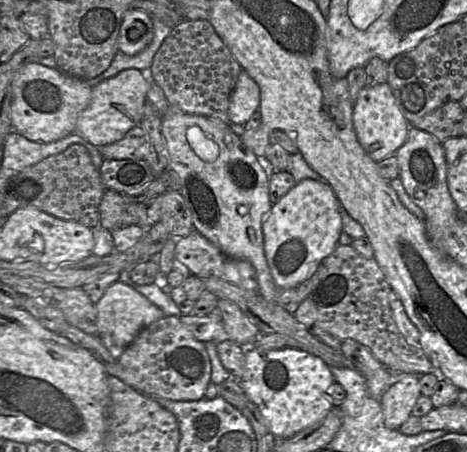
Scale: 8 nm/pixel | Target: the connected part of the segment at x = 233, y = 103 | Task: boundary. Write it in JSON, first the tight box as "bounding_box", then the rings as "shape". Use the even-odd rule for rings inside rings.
{"bounding_box":[229,70,260,124],"shape":[[[240,70],[235,88],[230,96],[229,122],[245,124],[259,108],[260,89],[245,70]]]}

